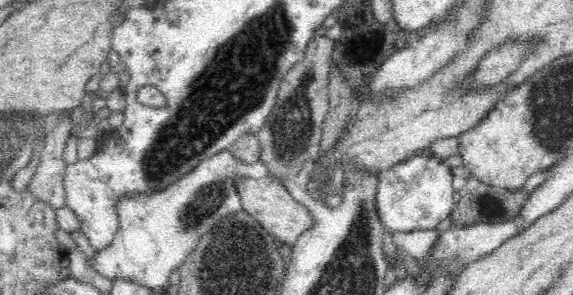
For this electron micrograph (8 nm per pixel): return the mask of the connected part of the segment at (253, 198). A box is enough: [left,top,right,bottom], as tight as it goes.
[235,176,315,249]

